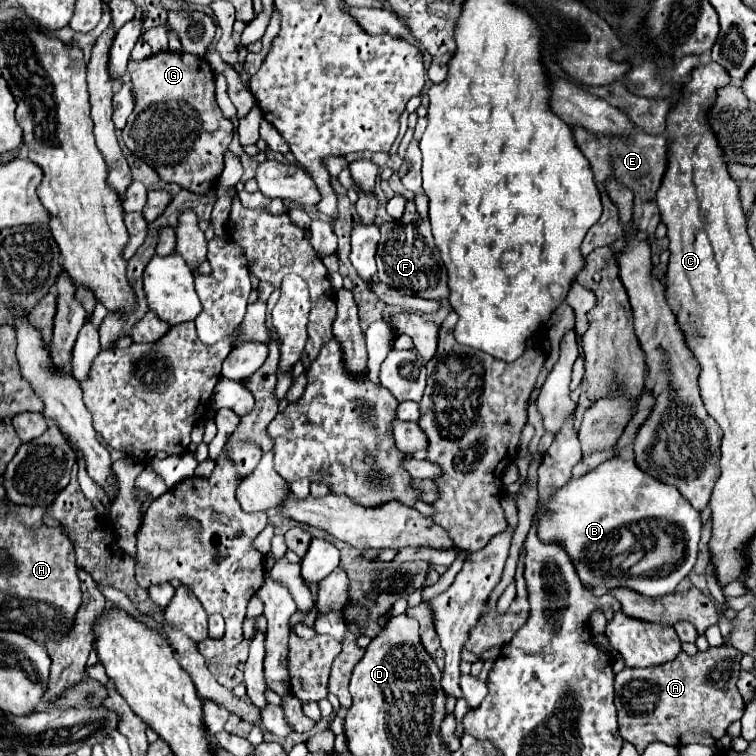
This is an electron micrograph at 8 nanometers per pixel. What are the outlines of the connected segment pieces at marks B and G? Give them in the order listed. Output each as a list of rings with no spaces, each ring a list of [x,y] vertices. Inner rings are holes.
[[[620,457],[608,459],[598,465],[594,471],[586,473],[580,479],[570,479],[560,491],[554,493],[554,499],[546,503],[546,515],[540,519],[538,535],[544,543],[558,541],[564,545],[572,557],[576,571],[582,579],[582,585],[590,585],[594,595],[604,595],[612,587],[628,587],[646,597],[660,597],[672,593],[676,585],[692,571],[698,555],[698,541],[702,531],[700,513],[680,495],[672,485],[664,485],[654,477],[646,475],[636,467],[636,463],[622,461]],[[640,519],[664,519],[678,523],[686,531],[686,559],[684,563],[668,573],[666,577],[630,577],[626,573],[610,575],[610,557],[612,549],[620,539],[620,529],[638,523]]]
[[[160,51],[150,55],[144,61],[130,61],[128,73],[134,83],[134,99],[136,107],[128,117],[126,127],[122,129],[124,145],[144,163],[148,163],[164,181],[178,183],[180,187],[206,195],[224,169],[224,155],[232,141],[232,121],[226,119],[216,103],[214,93],[214,71],[210,69],[206,57],[176,53],[176,51]]]

